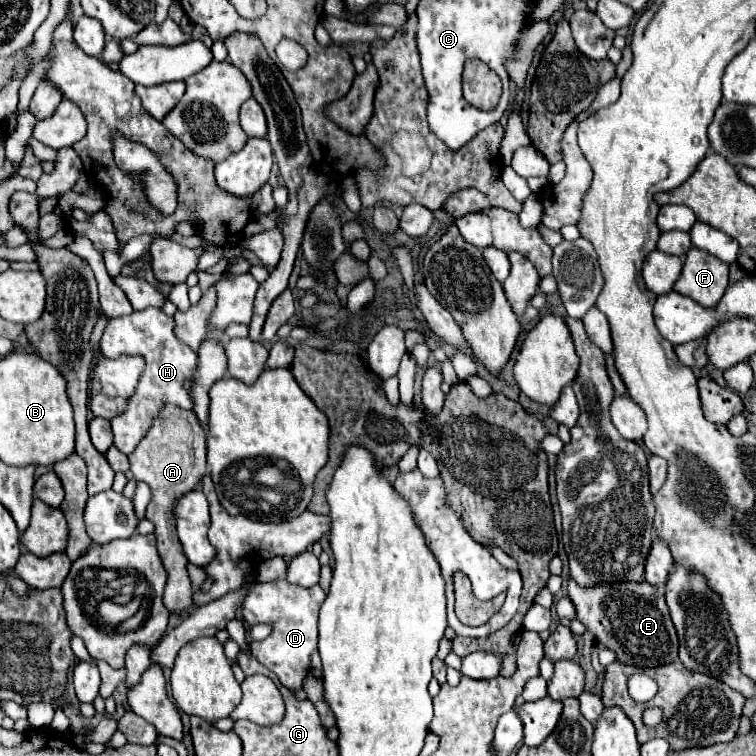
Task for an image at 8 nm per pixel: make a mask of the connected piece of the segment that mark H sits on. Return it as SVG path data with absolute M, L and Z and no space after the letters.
M148 307L134 311L124 317L108 317L104 337L100 341L100 351L104 357L118 357L122 353L142 355L146 359L146 369L138 381L136 393L128 403L128 409L112 419L114 445L122 453L132 453L140 439L148 433L154 417L158 417L164 403L176 403L182 409L192 409L192 395L188 395L188 379L192 379L192 367L196 367L196 353L180 343L174 335L174 319L164 315L162 309Z

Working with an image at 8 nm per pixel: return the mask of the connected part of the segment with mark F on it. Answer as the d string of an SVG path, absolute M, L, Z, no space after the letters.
M692 247L684 257L682 275L674 291L694 299L702 307L716 307L728 289L728 263Z

